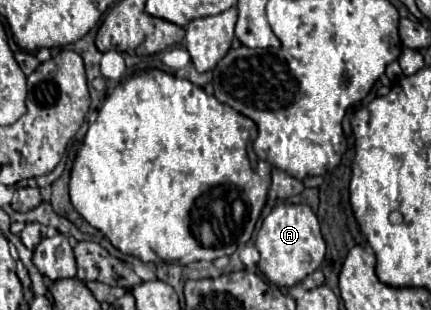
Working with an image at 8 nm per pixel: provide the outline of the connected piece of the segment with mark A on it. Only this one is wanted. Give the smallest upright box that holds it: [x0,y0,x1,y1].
[254,203,326,287]

